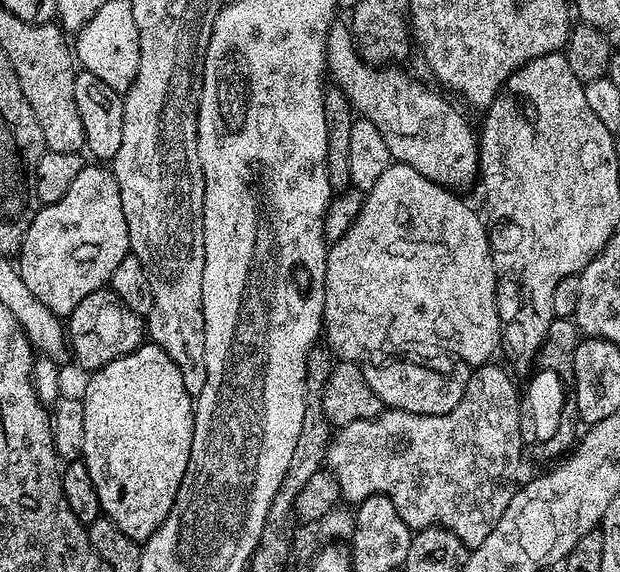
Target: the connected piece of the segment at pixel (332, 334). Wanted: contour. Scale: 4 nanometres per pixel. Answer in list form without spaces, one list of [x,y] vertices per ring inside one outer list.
[[[390,163],[387,167],[387,171],[383,171],[383,175],[379,175],[379,183],[375,183],[375,187],[371,187],[364,194],[365,202],[361,205],[361,210],[357,213],[357,218],[354,219],[353,222],[350,223],[349,226],[345,229],[345,234],[342,235],[341,238],[338,239],[337,242],[330,244],[328,246],[326,255],[325,255],[325,319],[323,322],[323,341],[326,346],[340,360],[342,361],[355,361],[360,362],[362,360],[361,356],[364,353],[389,353],[385,355],[413,355],[416,349],[438,349],[441,353],[450,353],[453,357],[458,357],[461,361],[466,361],[469,364],[469,367],[476,367],[478,365],[483,365],[494,360],[493,352],[500,350],[502,348],[501,343],[501,316],[499,315],[499,311],[497,310],[497,273],[493,269],[493,256],[491,255],[491,251],[489,250],[489,230],[487,228],[486,222],[483,220],[482,214],[480,212],[477,213],[472,209],[471,206],[468,205],[465,201],[460,201],[459,198],[456,197],[454,190],[452,188],[436,185],[434,181],[431,179],[427,179],[423,175],[419,175],[419,171],[415,171],[415,167],[411,167],[410,165],[403,165],[400,163]]]

